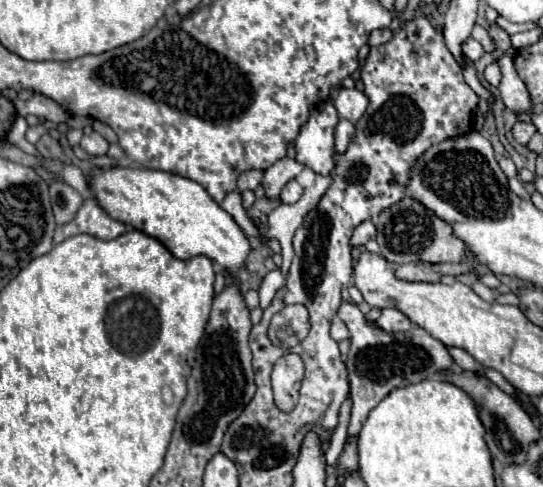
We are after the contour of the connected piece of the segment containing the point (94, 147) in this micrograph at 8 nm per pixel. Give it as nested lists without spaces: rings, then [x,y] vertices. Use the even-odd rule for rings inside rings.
[[[91,132],[91,134],[85,134],[85,136],[81,138],[81,148],[83,148],[87,154],[91,154],[91,156],[103,156],[103,154],[107,152],[109,144],[107,144],[107,140],[105,140],[101,134]]]

